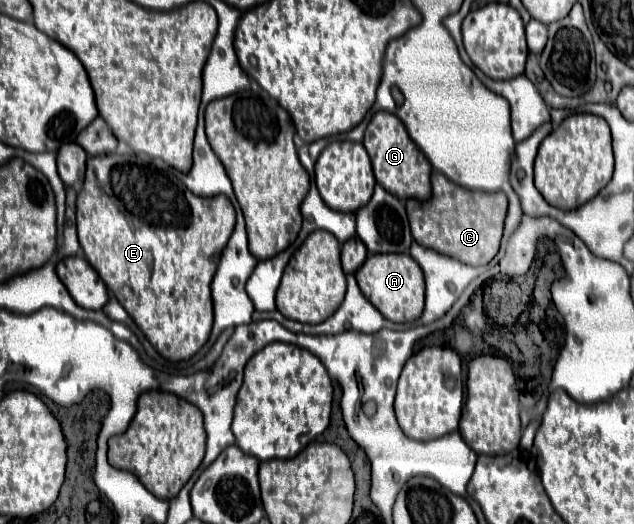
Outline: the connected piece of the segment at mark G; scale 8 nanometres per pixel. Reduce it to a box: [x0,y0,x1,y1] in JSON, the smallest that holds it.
[364,112,432,200]

